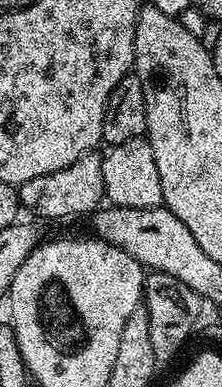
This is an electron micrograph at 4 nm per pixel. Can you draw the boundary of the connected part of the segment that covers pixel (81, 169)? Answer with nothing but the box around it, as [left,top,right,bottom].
[17,152,105,221]

